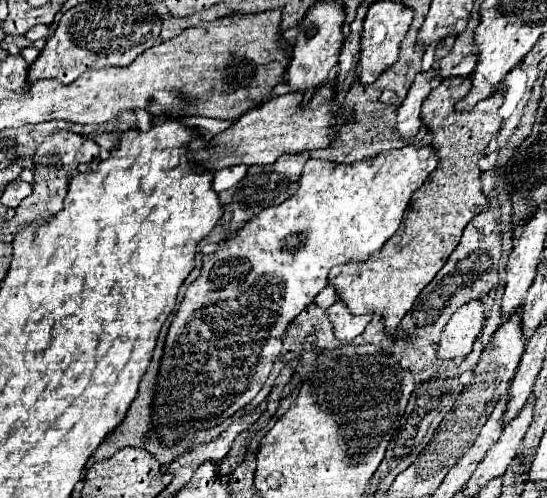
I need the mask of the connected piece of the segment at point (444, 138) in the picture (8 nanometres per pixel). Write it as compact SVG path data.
M449 77L443 79L423 101L421 119L427 131L433 135L431 145L439 157L439 167L421 185L421 189L413 193L411 203L403 215L405 229L399 243L383 245L381 251L371 255L365 263L333 267L329 273L329 285L335 287L337 297L349 307L351 315L379 315L385 323L387 335L395 333L397 325L411 309L421 289L445 265L451 251L457 247L465 225L475 217L475 213L487 207L487 199L483 199L485 195L481 191L481 169L477 161L483 157L483 149L489 145L493 133L501 129L501 117L497 115L497 109L503 103L503 95L499 89L485 101L477 103L471 111L453 111L449 101L457 103L457 99L467 93L469 77Z

